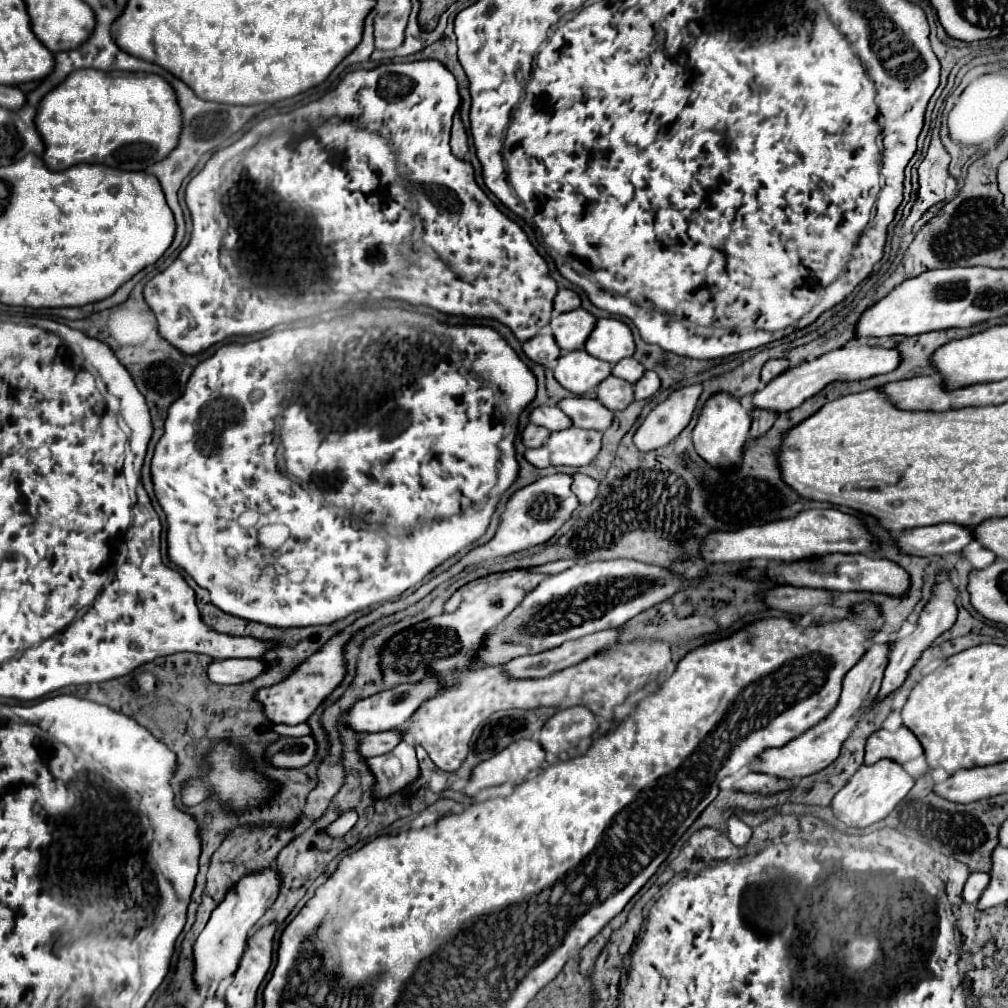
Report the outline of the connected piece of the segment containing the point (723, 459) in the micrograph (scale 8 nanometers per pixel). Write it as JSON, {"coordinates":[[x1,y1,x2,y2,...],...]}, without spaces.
{"coordinates":[[725,391,715,393,701,409,697,425,693,429,693,443,697,453,713,467,733,467,743,455,747,433,751,427,751,413,741,405,741,401]]}

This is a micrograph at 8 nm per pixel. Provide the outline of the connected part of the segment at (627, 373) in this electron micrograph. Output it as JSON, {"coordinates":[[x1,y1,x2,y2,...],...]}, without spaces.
{"coordinates":[[627,357,627,359,619,361,619,363,615,363,611,373,613,373,615,377,619,377,619,379,625,379,625,381,633,383,633,381,639,381,639,377,645,373,645,369,643,369,643,365,641,365,637,359]]}

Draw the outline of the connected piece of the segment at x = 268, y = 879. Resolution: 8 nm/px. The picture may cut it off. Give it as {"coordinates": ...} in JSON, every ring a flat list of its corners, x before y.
{"coordinates":[[275,865,273,869,263,869,263,873,249,873,247,877,243,877,243,881,239,881,239,885,233,885,229,889,227,897,213,911,207,927,201,931,195,943,197,985,205,985,207,977,211,977,211,981,223,981,223,977,227,977,237,969,249,931,259,923,263,913,273,905,277,895,279,895,279,873]]}

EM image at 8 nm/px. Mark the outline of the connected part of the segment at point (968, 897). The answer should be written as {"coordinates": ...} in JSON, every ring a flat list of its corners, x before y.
{"coordinates":[[971,873,967,883,965,883,965,887,963,887,963,893,961,893,963,901,965,903,977,903,981,893,985,891,987,883,989,883,989,875,987,873]]}

